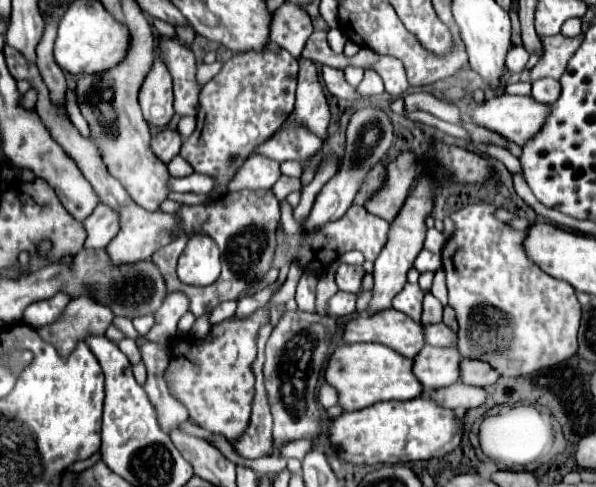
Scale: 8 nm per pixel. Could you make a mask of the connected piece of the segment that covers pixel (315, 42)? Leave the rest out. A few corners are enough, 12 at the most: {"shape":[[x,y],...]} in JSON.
{"shape":[[313,31],[301,57],[335,69],[355,65],[327,45],[327,31]]}

